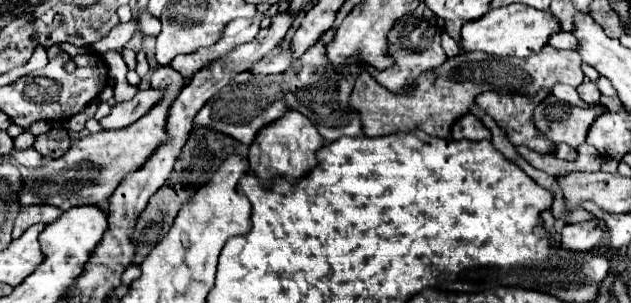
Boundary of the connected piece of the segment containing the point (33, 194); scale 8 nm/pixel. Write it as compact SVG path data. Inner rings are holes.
M157 67L155 73L151 75L151 87L161 89L165 95L149 109L145 117L141 117L133 125L117 131L99 131L87 135L79 139L63 157L47 159L45 165L39 169L25 169L23 171L25 187L19 193L19 203L21 205L51 203L61 207L63 211L77 205L105 205L107 199L117 189L117 185L127 177L127 173L141 169L147 163L147 159L163 143L169 141L167 135L169 107L183 87L183 77L169 67Z

